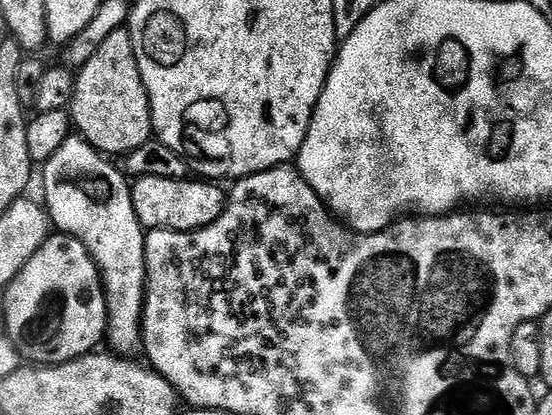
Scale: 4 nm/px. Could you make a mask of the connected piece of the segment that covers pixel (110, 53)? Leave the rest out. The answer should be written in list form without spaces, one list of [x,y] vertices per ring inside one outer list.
[[[126,26],[109,34],[93,57],[78,68],[69,112],[74,130],[107,157],[122,157],[133,149],[141,149],[153,137],[151,102],[137,65],[133,37]]]

